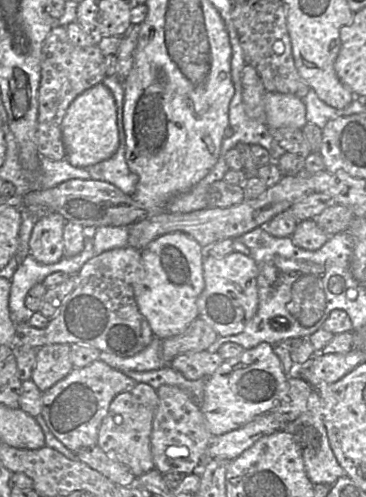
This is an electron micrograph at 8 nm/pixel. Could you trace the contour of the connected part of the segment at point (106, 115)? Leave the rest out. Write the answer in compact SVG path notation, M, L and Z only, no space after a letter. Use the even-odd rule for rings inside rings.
M99 83L77 96L67 109L61 132L65 159L72 166L85 169L110 159L119 148L117 109L110 89Z

